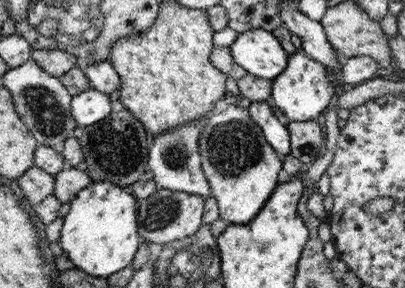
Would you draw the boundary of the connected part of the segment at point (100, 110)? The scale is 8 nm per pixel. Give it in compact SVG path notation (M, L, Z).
M90 87L72 96L69 113L77 128L87 127L107 118L110 112L109 102L107 94Z

